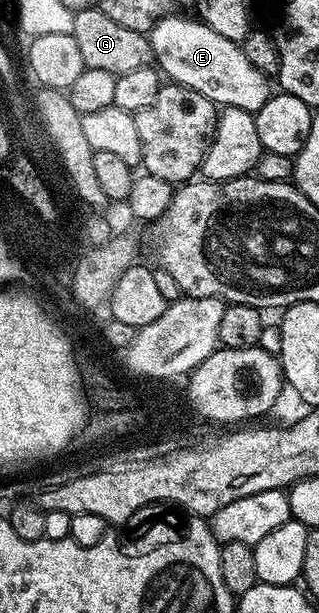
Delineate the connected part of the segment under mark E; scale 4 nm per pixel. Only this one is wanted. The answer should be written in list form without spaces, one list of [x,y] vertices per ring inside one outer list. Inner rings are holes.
[[[167,16],[149,33],[151,55],[158,71],[168,81],[205,94],[205,98],[217,106],[240,108],[252,114],[261,110],[273,95],[273,88],[267,85],[268,77],[249,62],[240,45],[229,42],[229,38],[221,38],[221,34],[202,19],[186,20],[184,16]]]

